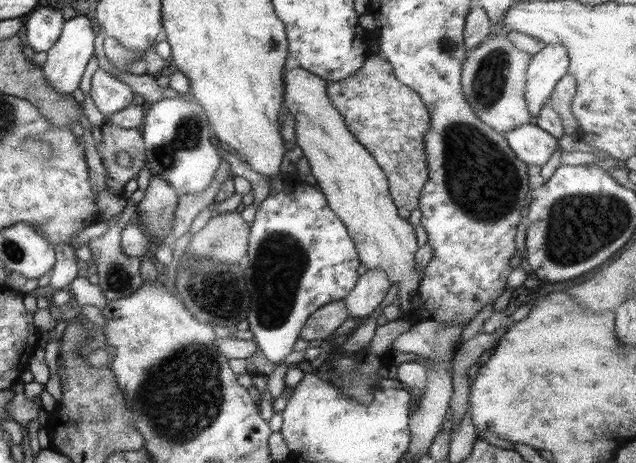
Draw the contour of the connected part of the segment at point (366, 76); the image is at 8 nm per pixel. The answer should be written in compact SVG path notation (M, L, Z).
M371 54L364 66L345 81L329 82L327 91L343 114L347 129L385 172L395 206L410 212L418 209L421 188L429 177L423 136L430 124L419 94L396 78L393 66L380 54Z

